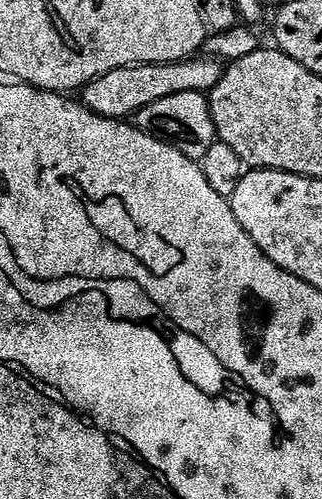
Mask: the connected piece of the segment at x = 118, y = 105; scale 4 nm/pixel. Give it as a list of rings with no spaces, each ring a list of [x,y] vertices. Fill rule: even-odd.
[[[196,55],[186,61],[174,61],[164,65],[130,65],[117,71],[109,71],[93,79],[81,90],[81,104],[89,111],[114,121],[134,118],[145,107],[157,103],[157,99],[169,99],[169,95],[182,93],[210,94],[223,78],[224,62],[214,61],[204,55]]]

